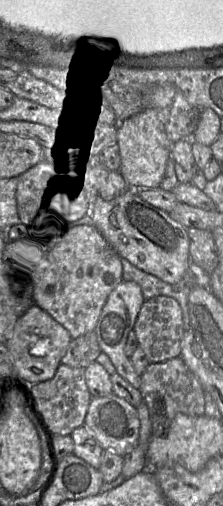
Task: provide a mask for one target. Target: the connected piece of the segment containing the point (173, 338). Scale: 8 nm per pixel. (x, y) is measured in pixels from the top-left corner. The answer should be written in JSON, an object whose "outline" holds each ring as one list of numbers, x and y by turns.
{"outline":[[164,295,145,300,135,320,133,331,138,347,145,352,149,363,160,363,180,356,184,323,179,303,176,299]]}

